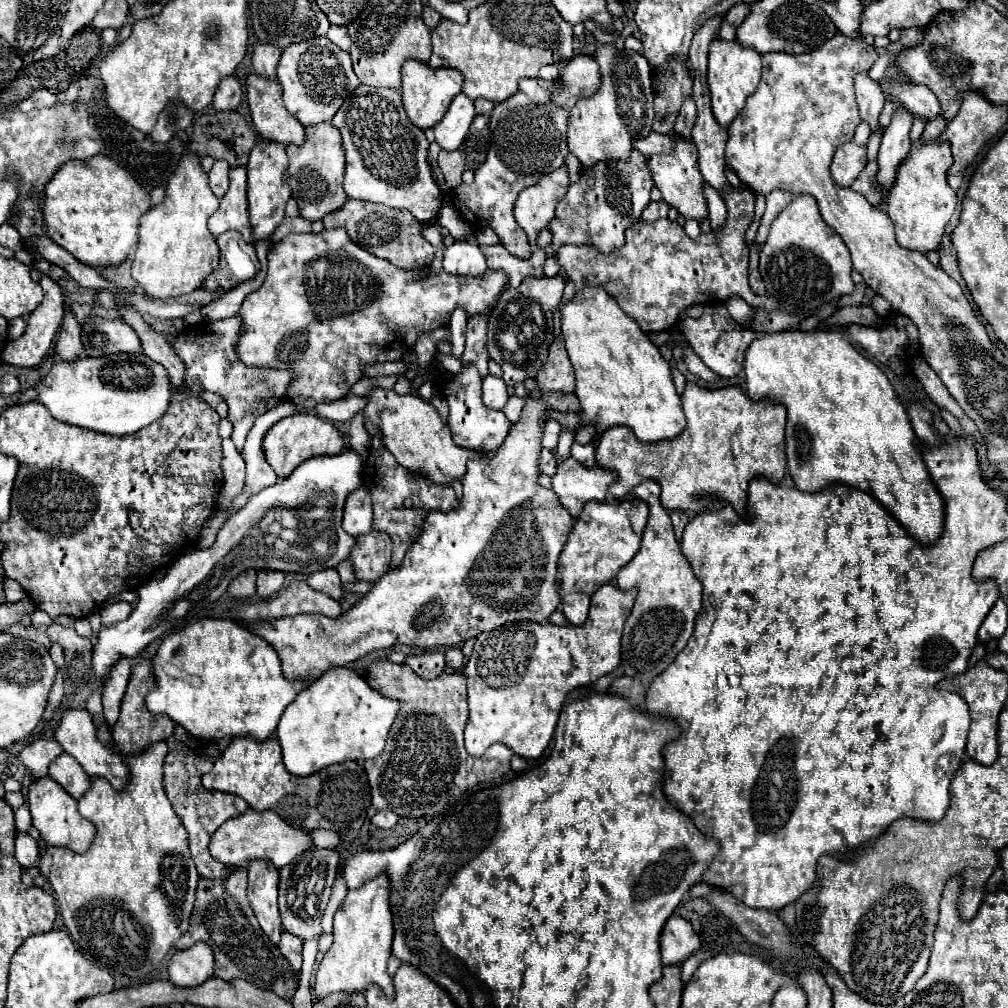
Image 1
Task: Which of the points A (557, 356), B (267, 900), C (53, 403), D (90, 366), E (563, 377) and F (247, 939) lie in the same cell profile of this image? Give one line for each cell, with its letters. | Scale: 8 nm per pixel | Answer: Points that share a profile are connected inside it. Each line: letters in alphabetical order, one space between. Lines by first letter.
A E
B
C D
F

